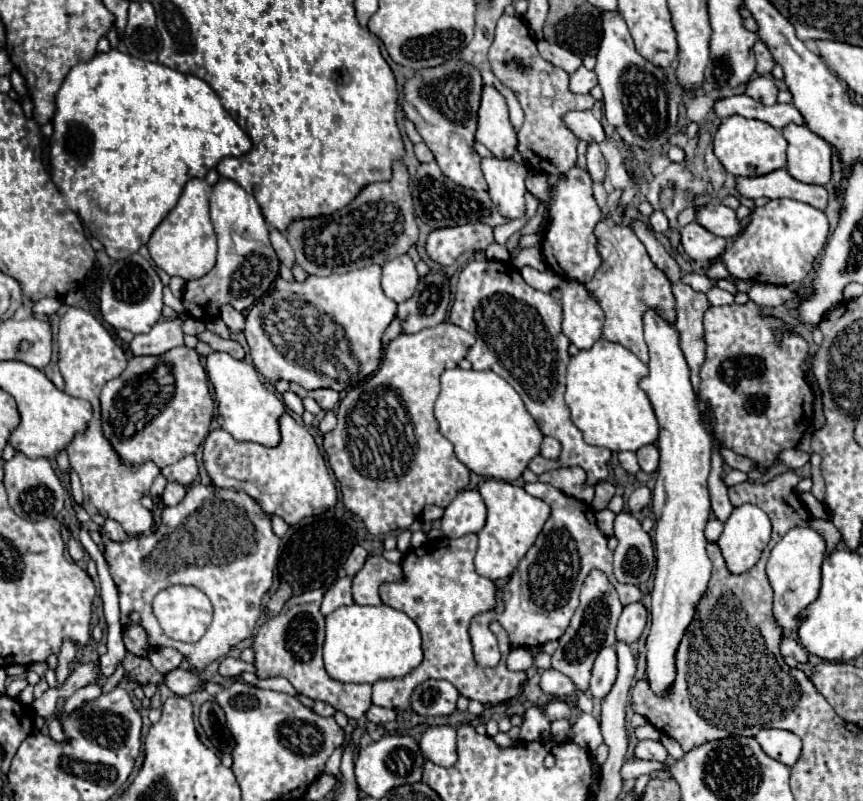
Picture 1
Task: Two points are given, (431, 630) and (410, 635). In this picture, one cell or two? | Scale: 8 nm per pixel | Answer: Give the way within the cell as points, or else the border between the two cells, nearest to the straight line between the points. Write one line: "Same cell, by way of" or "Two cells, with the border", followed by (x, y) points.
Two cells, with the border (405, 675), (408, 675), (412, 669), (418, 667), (422, 662), (421, 631), (418, 629), (418, 625), (406, 613), (385, 605)

